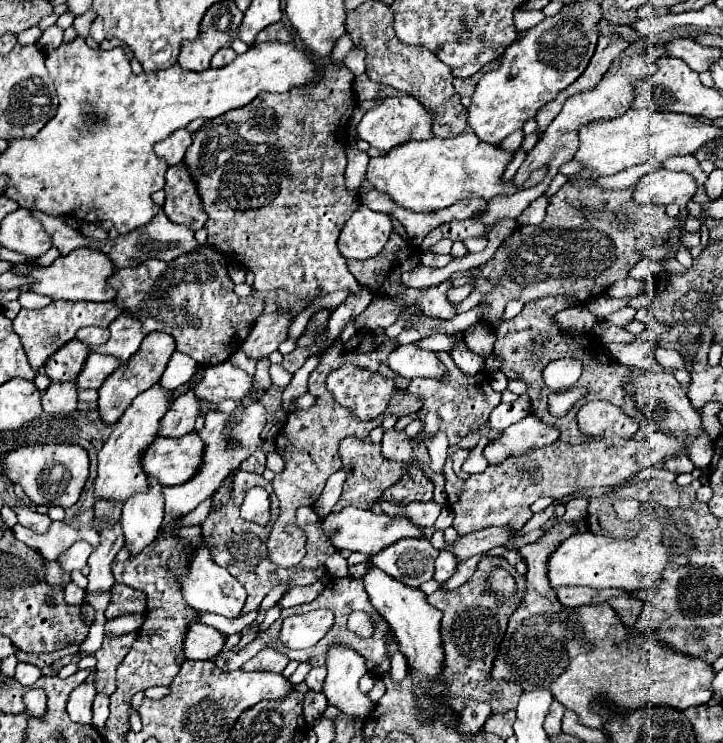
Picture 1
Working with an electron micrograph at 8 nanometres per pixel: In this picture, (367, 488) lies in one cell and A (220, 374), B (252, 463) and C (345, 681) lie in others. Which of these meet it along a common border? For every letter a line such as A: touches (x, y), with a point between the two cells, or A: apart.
A: apart
B: apart
C: apart

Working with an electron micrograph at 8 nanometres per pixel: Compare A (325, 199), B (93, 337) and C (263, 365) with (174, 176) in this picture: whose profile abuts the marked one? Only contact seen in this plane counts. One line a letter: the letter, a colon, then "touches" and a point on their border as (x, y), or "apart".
A: touches (198, 191)
B: apart
C: apart

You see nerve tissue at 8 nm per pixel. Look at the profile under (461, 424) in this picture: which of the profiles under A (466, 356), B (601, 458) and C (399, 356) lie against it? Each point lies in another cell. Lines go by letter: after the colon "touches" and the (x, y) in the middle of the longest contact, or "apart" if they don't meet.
A: touches (460, 369)
B: touches (469, 433)
C: touches (434, 378)

